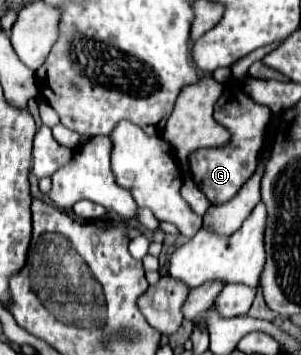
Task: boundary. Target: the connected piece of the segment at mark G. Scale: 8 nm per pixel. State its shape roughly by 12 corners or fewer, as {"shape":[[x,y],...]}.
{"shape":[[231,81],[215,121],[227,145],[193,151],[189,175],[213,205],[253,175],[271,111]]}

